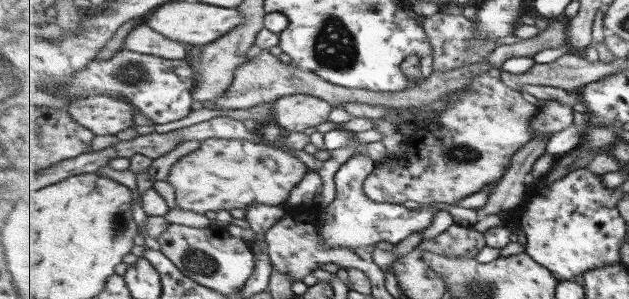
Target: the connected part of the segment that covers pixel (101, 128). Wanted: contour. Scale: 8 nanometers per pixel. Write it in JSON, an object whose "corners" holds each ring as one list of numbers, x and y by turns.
{"corners":[[94,95,84,99,74,98,67,107,71,116,85,128,93,131,96,135,115,135,125,128,134,127,133,114,137,112,133,104,124,99,113,98,107,95]]}

